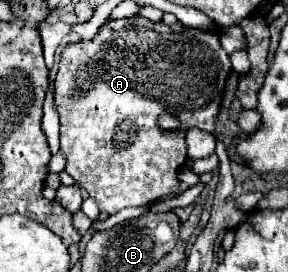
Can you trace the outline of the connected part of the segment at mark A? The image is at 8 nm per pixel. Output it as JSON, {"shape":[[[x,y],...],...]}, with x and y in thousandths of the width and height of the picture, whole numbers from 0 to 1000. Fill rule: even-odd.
{"shape":[[[451,63],[451,70],[389,70],[375,85],[361,85],[347,99],[347,114],[333,121],[333,136],[319,143],[285,143],[264,158],[229,165],[215,210],[208,210],[208,254],[194,276],[194,327],[188,327],[188,386],[194,408],[208,423],[208,563],[229,577],[229,636],[271,673],[285,680],[313,724],[326,724],[340,739],[347,776],[389,790],[410,783],[438,761],[486,761],[507,754],[563,717],[604,710],[618,695],[618,651],[611,636],[625,629],[625,614],[646,592],[646,482],[660,467],[688,467],[688,474],[715,474],[715,482],[743,482],[743,438],[757,423],[757,393],[764,393],[764,364],[771,364],[771,327],[785,305],[785,276],[806,254],[799,239],[799,210],[792,195],[764,173],[757,151],[757,121],[743,114],[694,114],[694,107],[653,107],[632,85],[611,92],[576,92],[576,85],[528,85],[507,77],[500,63]],[[563,408],[604,415],[618,430],[625,467],[611,482],[569,482],[549,467],[549,430],[563,423]]]}

